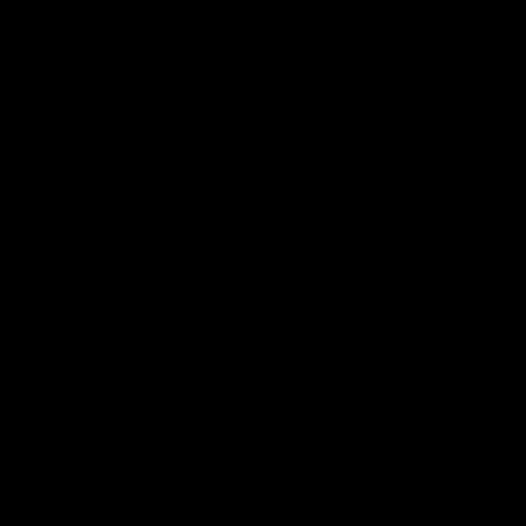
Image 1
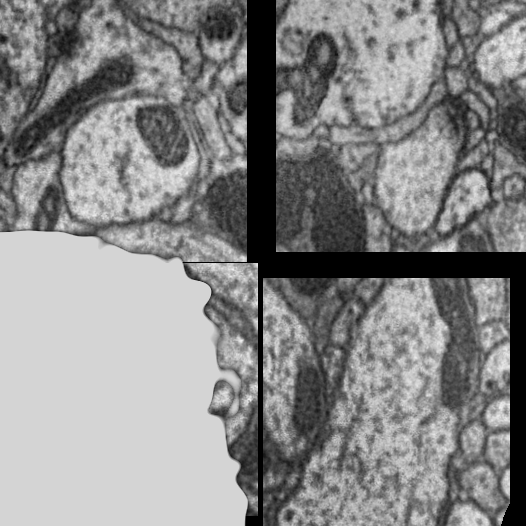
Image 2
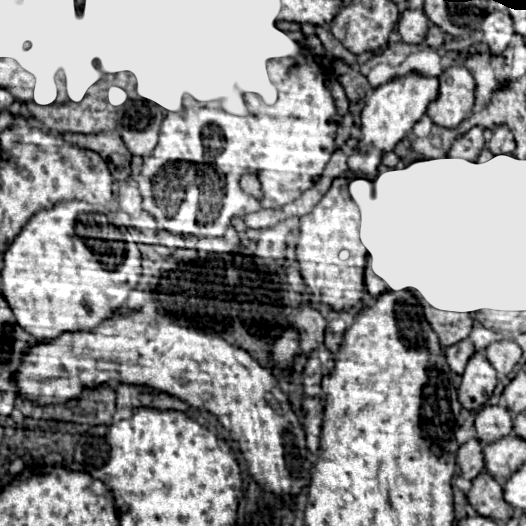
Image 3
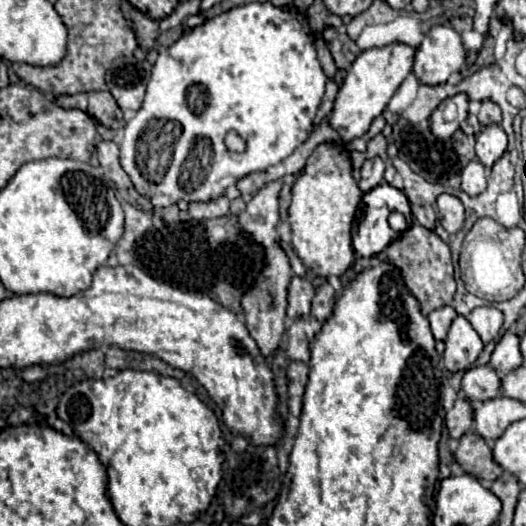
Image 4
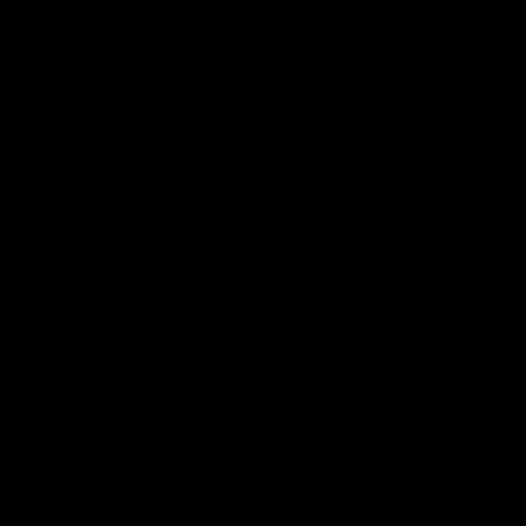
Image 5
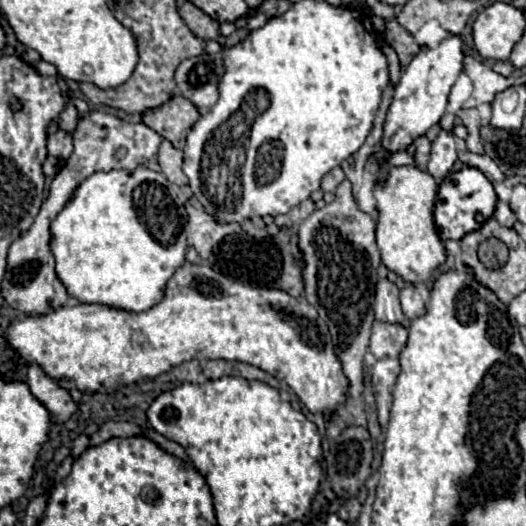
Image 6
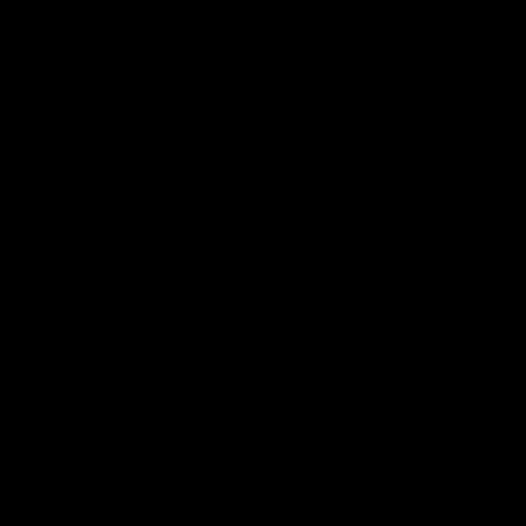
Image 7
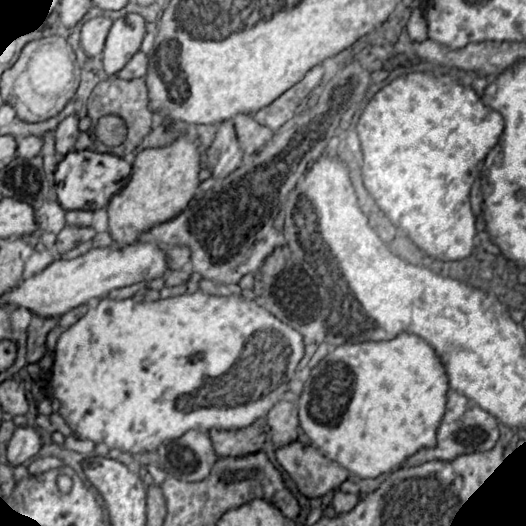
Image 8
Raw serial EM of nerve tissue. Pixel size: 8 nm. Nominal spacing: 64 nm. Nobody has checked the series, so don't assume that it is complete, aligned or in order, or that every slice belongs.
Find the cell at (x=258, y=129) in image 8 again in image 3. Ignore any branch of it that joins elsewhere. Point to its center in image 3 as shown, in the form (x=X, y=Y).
(x=321, y=361)

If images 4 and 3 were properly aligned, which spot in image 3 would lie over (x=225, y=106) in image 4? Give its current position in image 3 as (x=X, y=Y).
(x=239, y=147)

